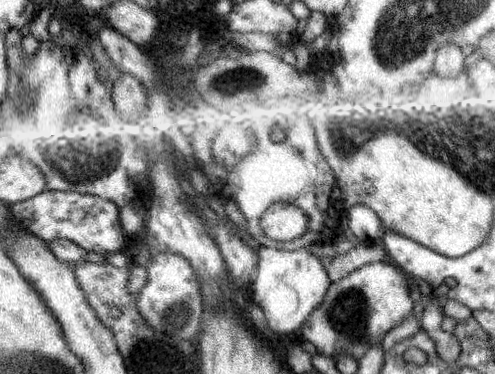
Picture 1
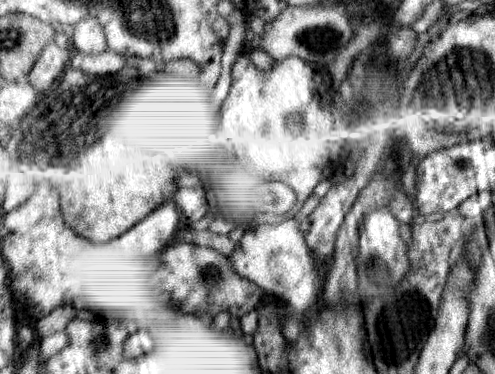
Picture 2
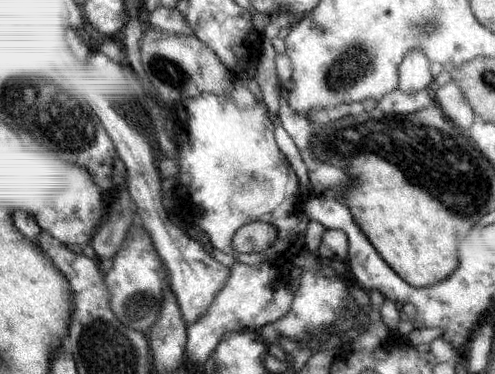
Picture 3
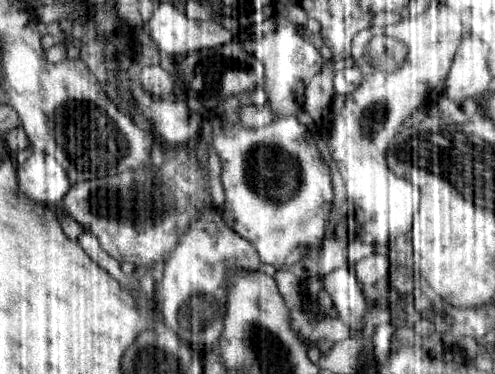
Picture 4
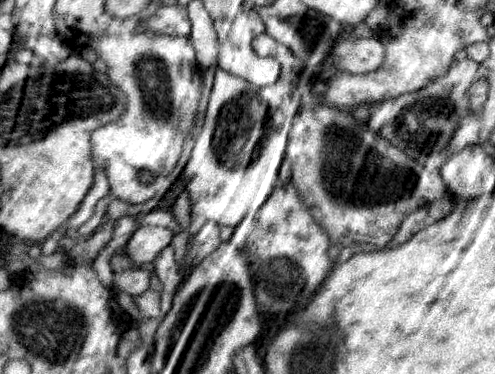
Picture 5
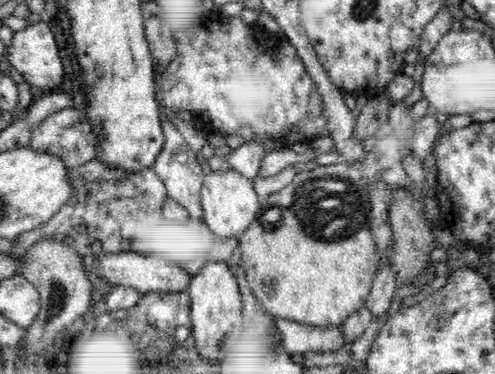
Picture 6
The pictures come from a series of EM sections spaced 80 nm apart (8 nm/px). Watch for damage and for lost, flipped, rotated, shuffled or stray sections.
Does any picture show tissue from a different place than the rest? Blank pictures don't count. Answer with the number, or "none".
6

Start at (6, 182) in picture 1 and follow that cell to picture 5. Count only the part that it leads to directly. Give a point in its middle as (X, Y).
(471, 172)

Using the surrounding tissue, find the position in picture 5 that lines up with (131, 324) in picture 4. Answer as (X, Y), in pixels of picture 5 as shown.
(351, 302)

